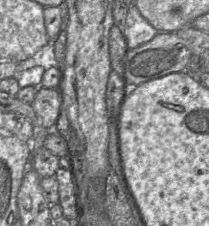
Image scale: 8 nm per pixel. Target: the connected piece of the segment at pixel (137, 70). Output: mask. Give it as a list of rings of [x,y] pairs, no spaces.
[[[158,32],[153,39],[127,51],[124,63],[124,80],[128,88],[136,87],[171,73],[186,71],[191,52],[176,32]]]

